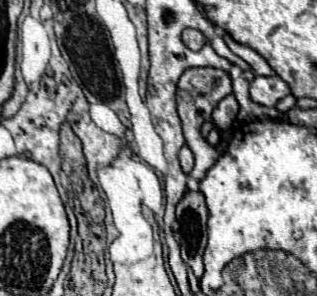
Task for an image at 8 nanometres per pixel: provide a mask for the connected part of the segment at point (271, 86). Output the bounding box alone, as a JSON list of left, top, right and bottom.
[250,77,290,107]

